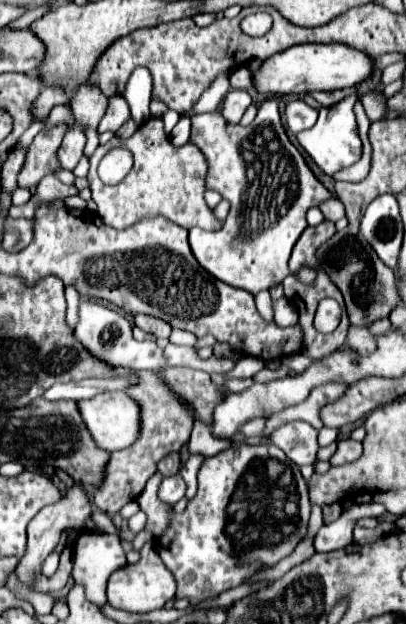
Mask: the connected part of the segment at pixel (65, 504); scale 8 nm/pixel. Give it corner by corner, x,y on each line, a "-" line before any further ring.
74,483
74,485
68,489
68,493
66,493
58,503
48,505
48,507
44,507
42,511
38,511
38,515
36,515
36,517
30,521
30,525
28,525
28,549
26,549
26,555
20,559
20,563
18,563
18,567
16,567
18,577
20,577
28,587
32,587
32,585
30,585
30,583
32,583
32,577
34,577
36,573
40,573
42,561
54,551
54,547
58,545
58,539
60,539
62,531
64,531
66,527
82,527
82,525
88,521
90,515
92,515
92,503
90,503
90,499
88,499
88,495
86,495
86,491
82,489
80,483

